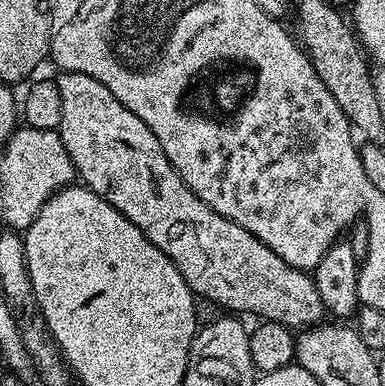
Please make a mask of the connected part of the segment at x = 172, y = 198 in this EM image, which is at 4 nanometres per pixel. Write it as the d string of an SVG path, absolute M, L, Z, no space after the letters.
M61 72L59 76L55 78L58 92L62 94L62 123L58 132L66 147L66 155L70 155L76 168L77 178L87 189L110 203L110 207L130 219L130 223L134 223L134 227L138 227L138 231L142 231L158 251L165 253L197 298L205 297L221 305L224 308L221 310L229 314L253 313L256 319L282 323L293 331L315 327L325 320L326 310L311 276L305 270L290 267L286 259L278 259L278 255L274 255L266 243L250 235L246 227L238 227L238 223L218 215L202 203L202 199L186 187L178 171L174 171L170 159L166 159L154 131L150 131L134 111L122 107L122 103L118 103L118 99L114 99L98 79L90 79L90 75Z

